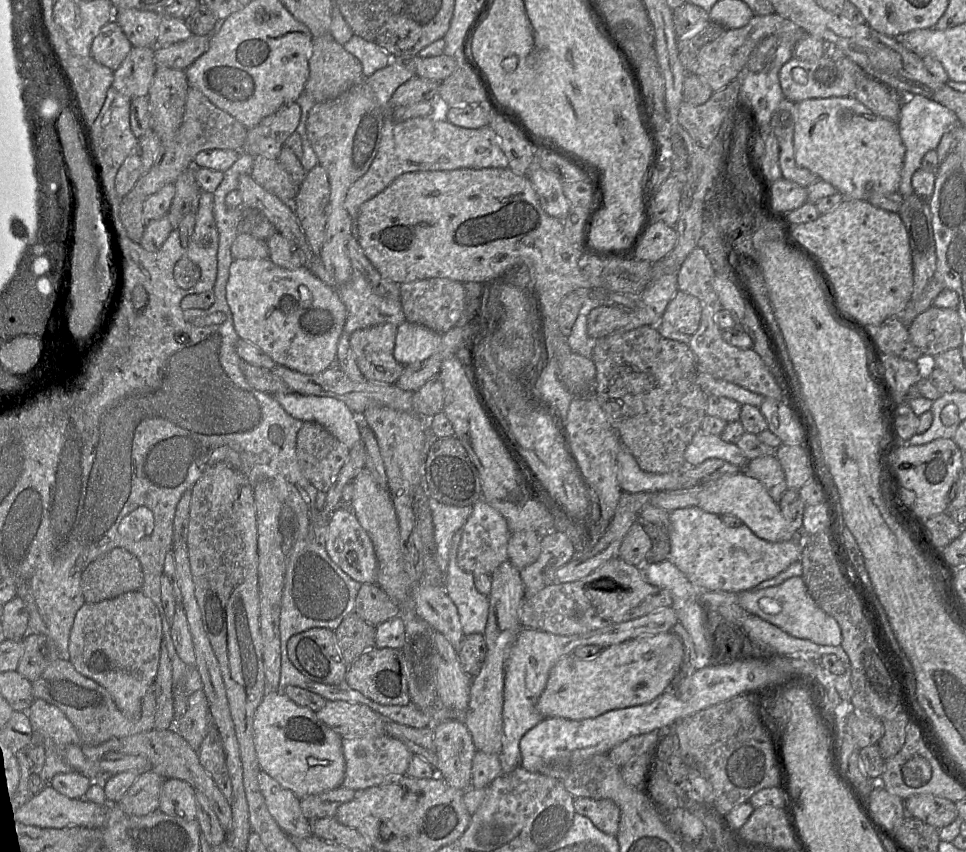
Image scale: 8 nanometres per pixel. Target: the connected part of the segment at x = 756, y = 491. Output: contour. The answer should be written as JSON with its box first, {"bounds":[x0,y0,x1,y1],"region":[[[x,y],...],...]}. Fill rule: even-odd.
{"bounds":[698,472,792,542],"region":[[[745,472],[723,475],[711,481],[700,483],[700,501],[698,507],[717,515],[732,515],[739,518],[759,538],[769,542],[781,542],[792,539],[790,527],[785,520],[779,503],[774,501],[764,485]]]}

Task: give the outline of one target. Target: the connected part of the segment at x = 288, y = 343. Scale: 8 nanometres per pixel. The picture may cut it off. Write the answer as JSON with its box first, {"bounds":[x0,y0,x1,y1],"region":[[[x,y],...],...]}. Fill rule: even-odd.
{"bounds":[226,258,347,374],"region":[[[269,258],[234,260],[226,298],[239,338],[257,346],[277,365],[317,374],[336,363],[347,308],[337,288],[322,281],[308,267],[286,269]]]}

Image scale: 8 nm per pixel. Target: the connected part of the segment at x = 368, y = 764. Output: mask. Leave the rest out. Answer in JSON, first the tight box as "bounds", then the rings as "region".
{"bounds":[341,735,414,791],"region":[[[388,735],[372,738],[343,738],[342,749],[345,758],[345,775],[341,787],[355,791],[380,786],[405,776],[409,762],[414,756],[404,743]]]}

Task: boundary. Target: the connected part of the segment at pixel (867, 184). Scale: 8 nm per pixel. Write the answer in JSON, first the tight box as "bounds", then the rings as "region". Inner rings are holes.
{"bounds":[794,96,906,201],"region":[[[853,96],[806,99],[795,103],[794,155],[798,166],[833,185],[845,199],[867,201],[872,195],[898,192],[906,148],[896,122],[873,113]]]}

